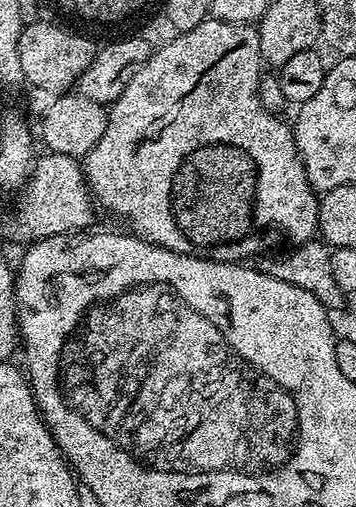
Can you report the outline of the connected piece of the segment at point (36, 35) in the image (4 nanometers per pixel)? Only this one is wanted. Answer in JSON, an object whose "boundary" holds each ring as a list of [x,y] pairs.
{"boundary":[[[30,21],[20,33],[20,69],[24,69],[24,80],[38,91],[47,91],[47,96],[65,95],[77,84],[78,79],[96,57],[96,43],[86,35],[77,35],[66,27],[54,23]]]}

